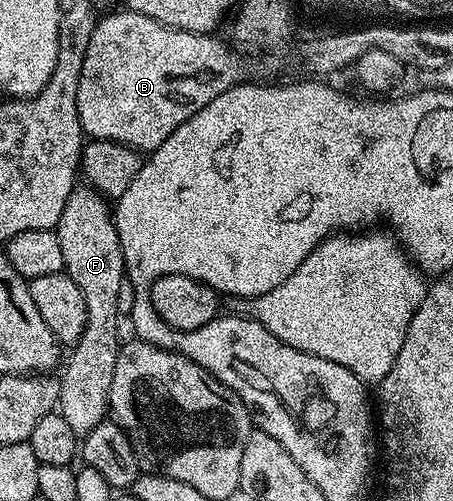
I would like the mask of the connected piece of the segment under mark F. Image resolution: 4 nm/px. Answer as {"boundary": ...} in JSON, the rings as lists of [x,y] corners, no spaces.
{"boundary":[[[92,186],[74,187],[73,193],[67,198],[67,206],[63,206],[63,214],[59,218],[55,229],[59,238],[59,246],[63,249],[63,262],[65,263],[65,275],[79,286],[79,294],[85,299],[85,329],[81,331],[81,337],[72,345],[69,361],[65,364],[65,373],[59,376],[61,389],[57,399],[59,411],[71,425],[71,430],[79,438],[84,438],[88,432],[95,430],[107,418],[109,412],[109,395],[111,394],[111,374],[115,374],[115,358],[119,347],[117,340],[117,321],[119,315],[116,310],[116,300],[119,298],[119,290],[126,283],[125,263],[123,262],[123,250],[119,246],[119,234],[113,221],[111,204]]]}

